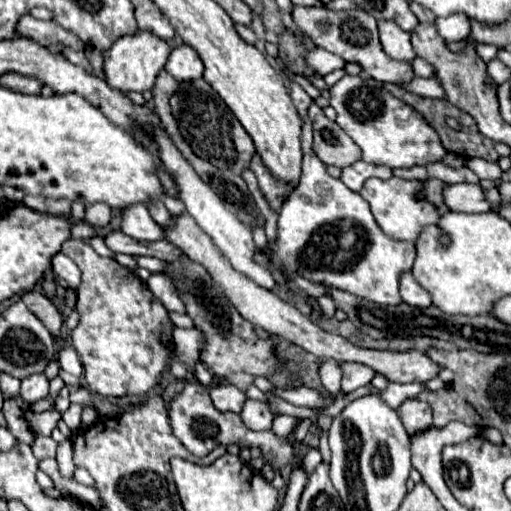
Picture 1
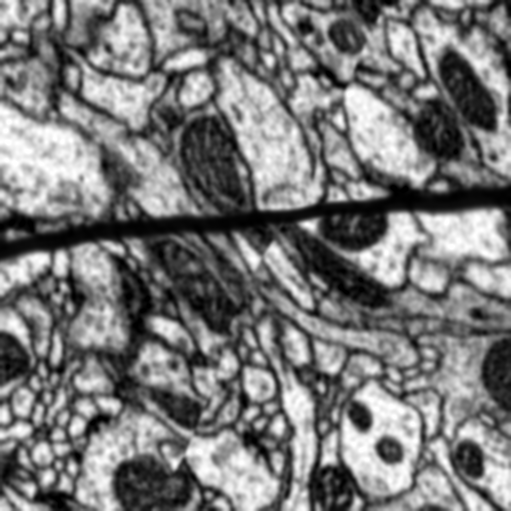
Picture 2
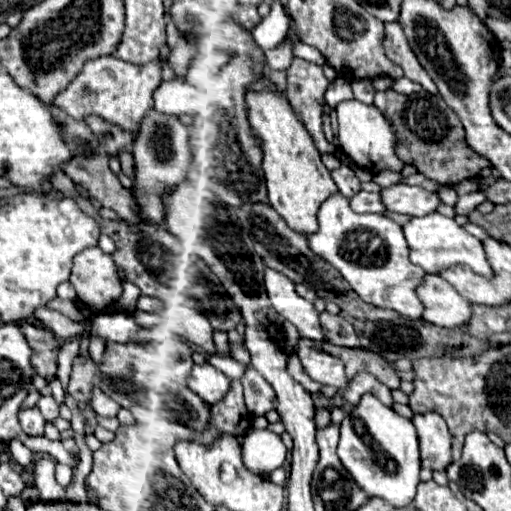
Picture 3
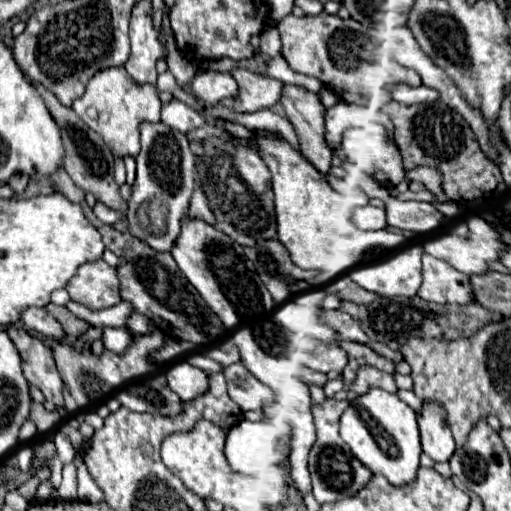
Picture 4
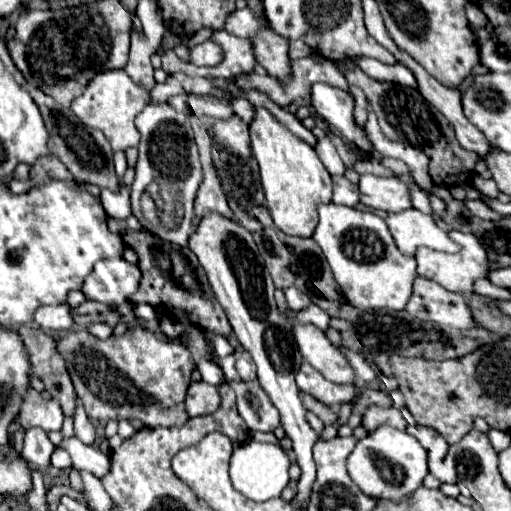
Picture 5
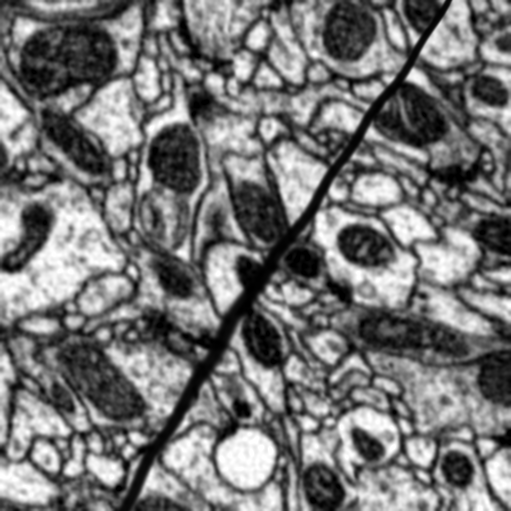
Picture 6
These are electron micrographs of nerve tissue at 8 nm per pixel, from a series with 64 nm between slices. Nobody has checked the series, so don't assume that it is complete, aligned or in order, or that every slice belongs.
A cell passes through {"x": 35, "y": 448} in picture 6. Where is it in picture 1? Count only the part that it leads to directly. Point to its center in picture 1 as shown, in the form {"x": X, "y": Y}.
{"x": 34, "y": 387}

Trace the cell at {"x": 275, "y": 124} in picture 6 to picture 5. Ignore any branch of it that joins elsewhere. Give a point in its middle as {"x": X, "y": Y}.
{"x": 242, "y": 106}

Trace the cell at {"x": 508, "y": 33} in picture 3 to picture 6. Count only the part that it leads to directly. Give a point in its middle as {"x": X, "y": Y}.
{"x": 478, "y": 3}

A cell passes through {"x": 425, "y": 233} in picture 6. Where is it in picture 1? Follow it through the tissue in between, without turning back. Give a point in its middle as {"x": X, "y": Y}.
{"x": 486, "y": 260}

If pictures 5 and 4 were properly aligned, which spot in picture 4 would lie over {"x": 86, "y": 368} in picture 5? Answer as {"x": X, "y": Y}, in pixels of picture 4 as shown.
{"x": 76, "y": 376}

